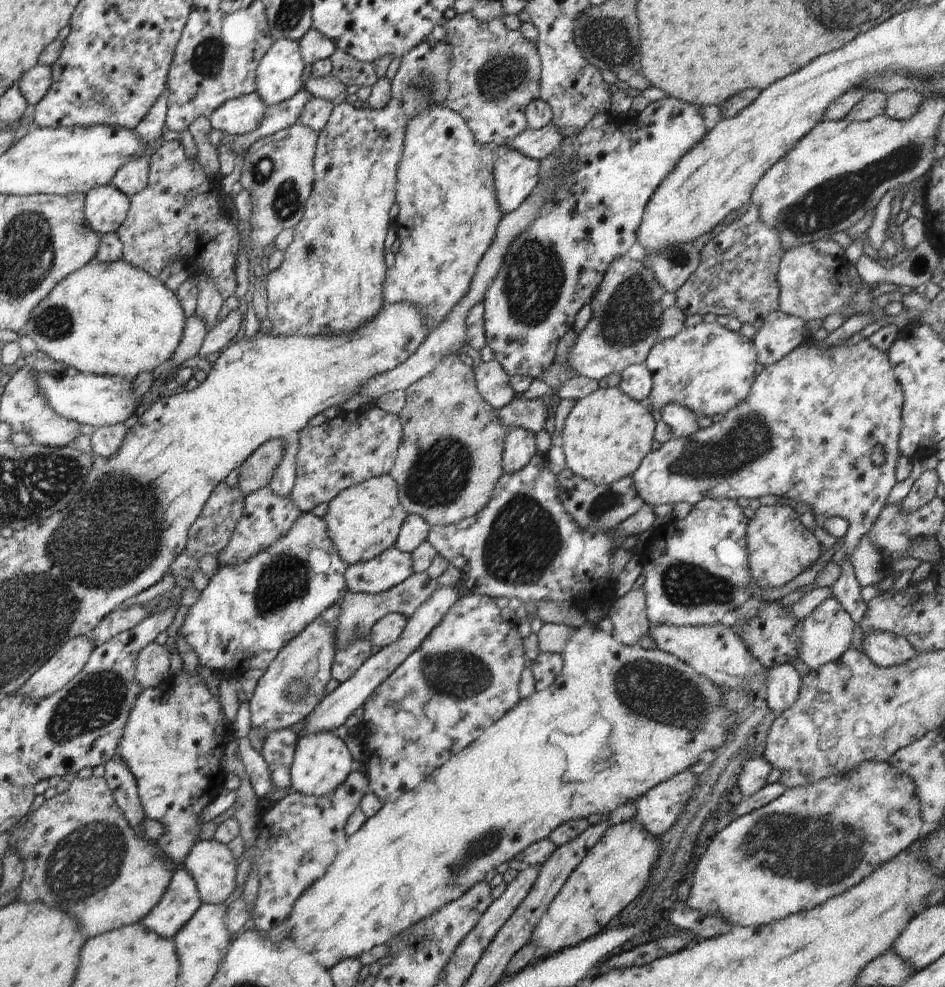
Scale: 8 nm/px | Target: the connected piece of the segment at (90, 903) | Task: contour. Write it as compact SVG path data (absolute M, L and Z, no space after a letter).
M92 775L81 779L77 776L63 793L45 799L34 814L23 817L29 819L24 826L8 832L8 851L16 851L24 865L16 901L40 901L61 911L66 910L80 922L84 938L140 923L160 902L169 887L173 870L157 855L155 846L138 836L124 818L104 777Z

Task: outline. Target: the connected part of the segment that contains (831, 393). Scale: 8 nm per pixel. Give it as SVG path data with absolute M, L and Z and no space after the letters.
M868 338L861 340L858 344L852 346L828 346L824 349L816 345L800 345L792 352L789 352L784 358L771 365L766 365L763 372L759 376L755 376L755 381L750 389L750 394L739 402L732 410L723 414L720 422L712 423L707 429L700 429L694 435L684 438L669 440L666 444L656 451L650 451L642 459L642 464L631 474L632 482L635 484L638 496L648 505L670 504L675 505L678 502L686 502L693 506L700 502L703 498L710 497L715 499L738 499L740 496L744 498L760 498L765 494L776 494L776 496L789 498L795 502L804 502L808 506L812 506L814 516L842 517L848 521L849 527L844 538L844 550L846 557L840 564L841 573L839 579L831 586L833 597L840 601L844 610L852 617L852 620L859 624L863 619L866 610L868 610L867 602L860 595L861 586L856 580L851 562L849 561L853 548L856 548L857 542L861 536L867 534L878 518L880 511L884 508L886 499L892 488L897 483L895 470L898 458L901 456L898 441L902 428L901 410L903 407L903 390L900 383L895 377L892 364L890 364L887 352L882 352L879 348L872 346Z

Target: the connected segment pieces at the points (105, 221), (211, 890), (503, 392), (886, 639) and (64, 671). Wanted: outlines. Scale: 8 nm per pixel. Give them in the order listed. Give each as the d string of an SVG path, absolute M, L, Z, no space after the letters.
M112 183L94 187L85 194L85 219L101 235L115 233L126 220L129 202Z
M218 841L196 843L185 858L184 868L193 876L204 904L220 904L232 896L236 888L239 864L228 845Z
M498 361L481 363L474 374L480 396L493 409L501 409L514 399L516 393L508 383L510 376Z
M891 632L870 633L863 637L863 647L868 658L879 667L887 669L901 665L919 653L909 640Z
M80 635L68 639L16 693L36 700L58 692L83 669L95 648L90 636Z

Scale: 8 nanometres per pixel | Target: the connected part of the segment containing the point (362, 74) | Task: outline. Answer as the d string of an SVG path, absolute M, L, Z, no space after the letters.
M336 49L330 62L333 64L331 75L337 78L341 84L347 87L351 84L356 86L374 86L379 79L376 77L374 63L358 60L351 54Z

